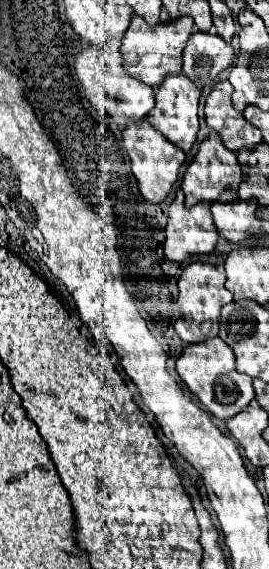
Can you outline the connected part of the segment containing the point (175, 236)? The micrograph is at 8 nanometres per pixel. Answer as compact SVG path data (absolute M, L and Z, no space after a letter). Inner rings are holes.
M178 190L176 200L170 204L168 210L168 224L166 224L166 240L164 240L164 252L168 260L182 262L186 256L192 254L214 254L218 244L218 232L212 224L210 204L196 204L192 208L184 206L184 194Z

